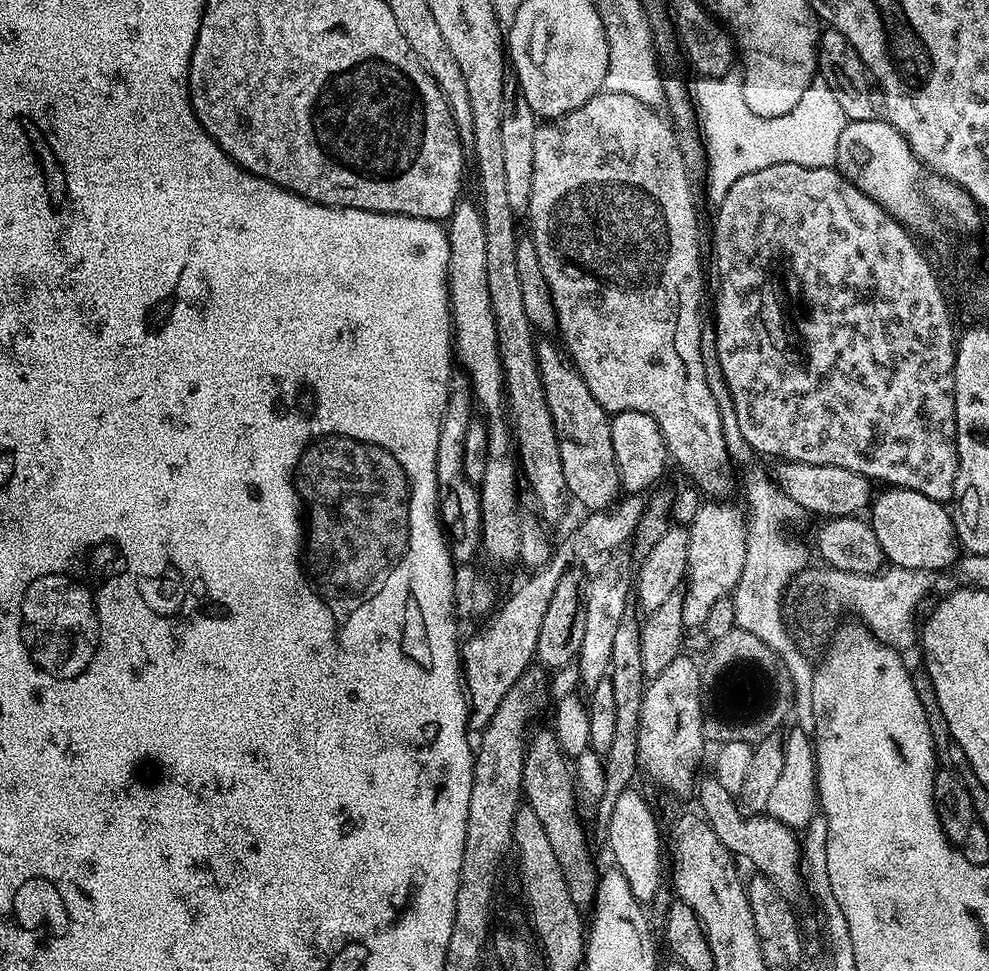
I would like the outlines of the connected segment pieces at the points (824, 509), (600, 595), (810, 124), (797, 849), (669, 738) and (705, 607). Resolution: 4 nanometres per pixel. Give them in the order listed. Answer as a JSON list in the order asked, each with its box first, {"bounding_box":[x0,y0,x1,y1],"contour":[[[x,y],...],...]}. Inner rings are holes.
[{"bounding_box":[774,460,874,516],"contour":[[[793,460],[777,463],[775,466],[774,481],[777,487],[812,516],[856,516],[863,513],[863,508],[865,511],[874,499],[873,481],[854,470],[846,470],[842,466],[814,466]]]},{"bounding_box":[578,564,630,690],"contour":[[[616,564],[605,572],[594,575],[588,582],[588,601],[586,602],[586,634],[582,634],[582,646],[578,663],[580,683],[590,690],[598,686],[598,682],[609,675],[614,650],[614,634],[618,631],[618,622],[622,622],[622,614],[630,608],[630,578],[628,568],[624,564]]]},{"bounding_box":[690,76,846,202],"contour":[[[720,76],[700,78],[695,82],[697,84],[691,85],[690,93],[698,117],[698,128],[700,124],[701,130],[704,131],[704,148],[708,151],[708,196],[712,202],[719,201],[721,195],[727,192],[730,186],[734,186],[734,182],[738,182],[738,178],[742,178],[754,170],[766,170],[766,166],[793,164],[807,168],[830,168],[835,165],[838,140],[842,138],[846,121],[842,114],[842,106],[838,106],[830,86],[826,86],[824,80],[819,78],[813,80],[810,87],[802,94],[800,101],[794,106],[794,110],[780,116],[782,130],[772,128],[770,136],[776,136],[772,140],[760,138],[760,134],[756,134],[756,136],[740,134],[740,100],[734,100],[734,102],[720,100],[720,94],[718,94],[718,88],[722,86]]]},{"bounding_box":[698,782,802,894],"contour":[[[712,782],[708,784],[701,783],[698,788],[698,796],[700,792],[700,808],[699,811],[702,813],[703,819],[708,821],[708,825],[712,827],[714,830],[714,834],[719,840],[728,847],[729,852],[735,854],[737,857],[745,856],[746,859],[749,860],[750,863],[756,867],[755,871],[759,873],[759,875],[763,876],[764,879],[769,880],[770,882],[774,882],[774,886],[778,886],[780,891],[785,894],[792,894],[792,891],[795,890],[796,887],[801,887],[802,884],[802,840],[799,835],[793,829],[788,828],[781,821],[776,820],[774,817],[769,816],[767,814],[745,814],[737,805],[734,803],[734,797],[729,794],[726,790],[722,790],[720,785]]]},{"bounding_box":[638,655,706,796],"contour":[[[691,655],[674,658],[660,674],[647,681],[638,722],[638,764],[660,788],[676,796],[693,795],[697,787],[696,767],[704,756],[706,737],[700,698],[701,665]]]},{"bounding_box":[682,502,747,629],"contour":[[[704,502],[694,515],[692,523],[687,525],[690,538],[690,556],[688,558],[688,575],[682,588],[682,622],[685,629],[704,627],[706,616],[713,609],[714,602],[720,598],[732,596],[737,582],[742,578],[742,568],[746,563],[747,526],[746,516],[728,502]]]}]

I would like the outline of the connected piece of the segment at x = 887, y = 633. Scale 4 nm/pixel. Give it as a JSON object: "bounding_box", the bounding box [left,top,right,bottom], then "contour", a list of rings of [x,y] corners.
{"bounding_box":[787,566,943,650],"contour":[[[809,566],[802,569],[788,584],[787,599],[793,600],[796,606],[803,605],[804,600],[810,593],[822,594],[827,598],[829,607],[835,614],[842,613],[843,608],[848,612],[853,612],[855,618],[861,625],[868,629],[881,644],[888,648],[903,650],[913,647],[918,640],[918,620],[916,624],[916,611],[920,608],[920,603],[927,598],[931,592],[939,593],[943,586],[943,575],[940,572],[923,572],[913,570],[913,568],[897,568],[895,566],[884,566],[879,572],[874,573],[847,573],[846,570],[838,570],[827,566]]]}

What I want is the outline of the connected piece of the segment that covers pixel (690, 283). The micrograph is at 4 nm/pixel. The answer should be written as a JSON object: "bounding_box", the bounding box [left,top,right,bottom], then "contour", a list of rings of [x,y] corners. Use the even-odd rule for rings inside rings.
{"bounding_box":[526,90,732,498],"contour":[[[602,90],[594,98],[590,98],[590,102],[586,102],[578,110],[574,110],[570,114],[560,116],[556,120],[550,120],[541,123],[537,127],[534,134],[534,182],[530,186],[530,194],[528,195],[528,210],[526,219],[532,227],[530,237],[533,242],[534,250],[537,251],[539,265],[542,268],[543,277],[546,278],[546,285],[549,287],[553,296],[554,310],[556,311],[556,327],[559,334],[564,335],[562,339],[563,347],[566,349],[566,355],[571,360],[572,365],[578,370],[578,374],[582,378],[582,382],[586,382],[586,386],[590,386],[590,394],[594,394],[594,398],[598,402],[598,406],[602,406],[610,414],[617,412],[625,412],[626,410],[638,410],[642,414],[650,414],[650,418],[654,418],[654,422],[658,422],[658,430],[662,430],[662,438],[668,447],[668,455],[673,461],[676,460],[682,467],[688,471],[688,480],[700,490],[705,497],[708,498],[724,498],[728,491],[732,488],[732,480],[728,477],[727,466],[730,465],[730,457],[726,448],[726,438],[723,437],[722,418],[719,416],[718,402],[715,401],[714,395],[711,393],[710,387],[706,384],[706,374],[703,372],[702,350],[700,349],[700,337],[702,322],[700,322],[700,295],[704,292],[704,272],[700,269],[700,224],[696,221],[696,200],[692,197],[692,184],[688,181],[688,168],[684,165],[684,152],[680,149],[680,144],[676,141],[677,133],[674,131],[673,125],[669,123],[657,109],[646,106],[634,98],[630,94],[618,94]]]}

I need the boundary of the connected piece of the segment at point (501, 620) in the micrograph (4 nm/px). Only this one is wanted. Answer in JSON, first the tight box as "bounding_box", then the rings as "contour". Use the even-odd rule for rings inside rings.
{"bounding_box":[460,494,645,730],"contour":[[[628,494],[602,512],[588,512],[585,520],[561,544],[555,545],[551,560],[543,568],[528,574],[509,594],[508,601],[491,613],[492,621],[488,626],[461,643],[460,666],[462,687],[468,697],[469,729],[483,730],[487,727],[506,692],[516,686],[523,672],[534,664],[542,618],[546,618],[546,609],[550,607],[550,598],[554,598],[554,586],[558,586],[560,575],[570,568],[592,564],[607,552],[622,544],[627,545],[636,532],[638,518],[642,518],[645,503],[643,495]]]}

